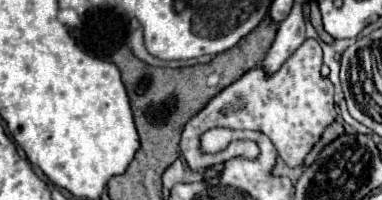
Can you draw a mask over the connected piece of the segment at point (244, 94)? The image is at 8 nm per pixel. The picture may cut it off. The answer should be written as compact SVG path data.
M306 38L298 50L282 64L280 70L268 74L262 66L256 66L248 70L242 78L226 86L220 94L216 94L196 116L188 120L182 132L182 156L188 162L190 170L206 170L216 164L224 164L236 156L254 160L256 152L250 152L246 144L232 142L224 152L220 154L200 154L194 150L194 138L200 138L202 132L224 126L230 130L258 130L264 132L276 146L278 156L288 166L302 166L306 154L312 150L312 146L320 140L322 132L336 120L334 110L334 86L330 80L320 78L320 66L322 66L322 48L318 40Z

